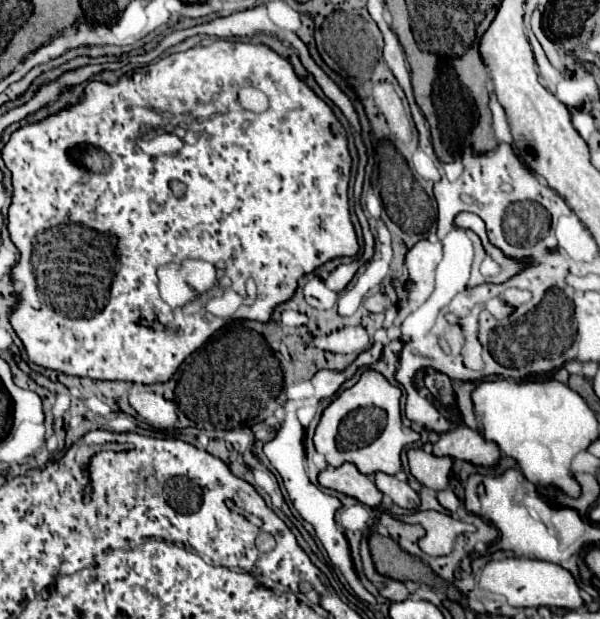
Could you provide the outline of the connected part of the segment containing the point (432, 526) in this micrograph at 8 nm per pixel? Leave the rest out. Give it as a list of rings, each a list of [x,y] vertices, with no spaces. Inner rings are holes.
[[[417,511],[409,515],[409,523],[419,523],[425,527],[425,551],[429,555],[447,555],[451,553],[451,545],[457,535],[475,531],[473,525],[453,519],[451,515],[439,511]]]

